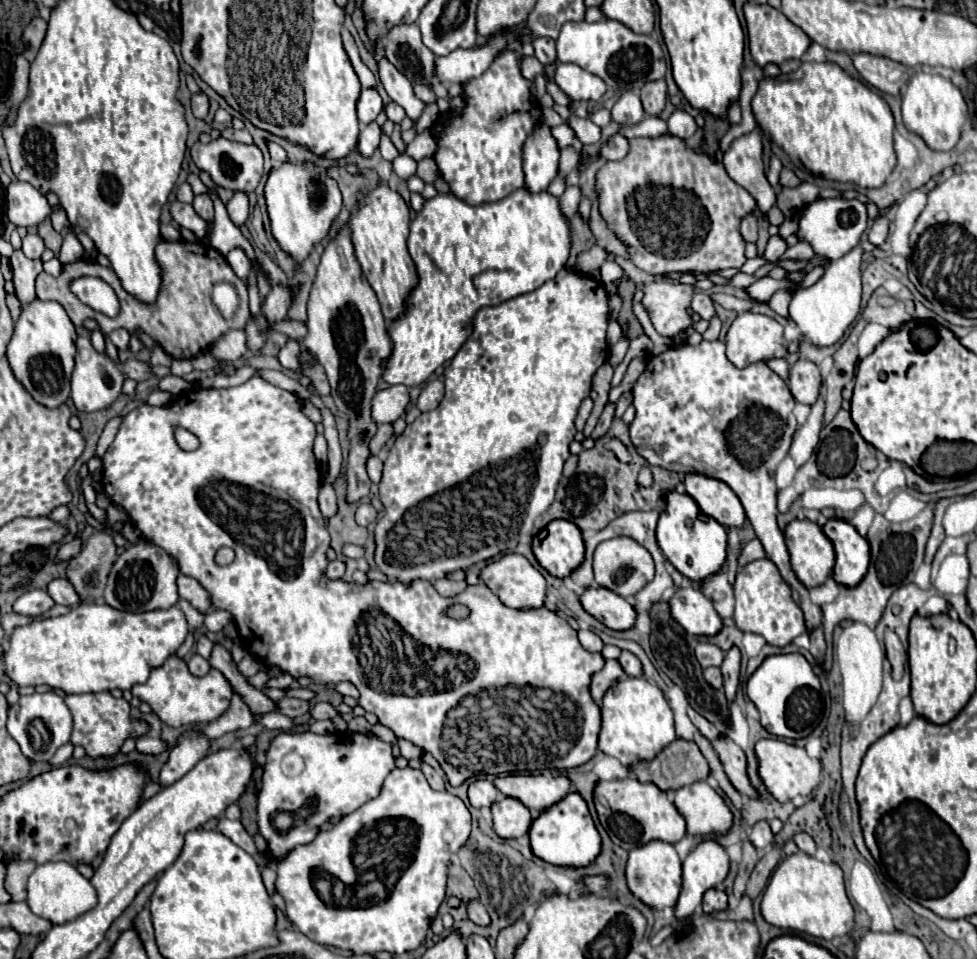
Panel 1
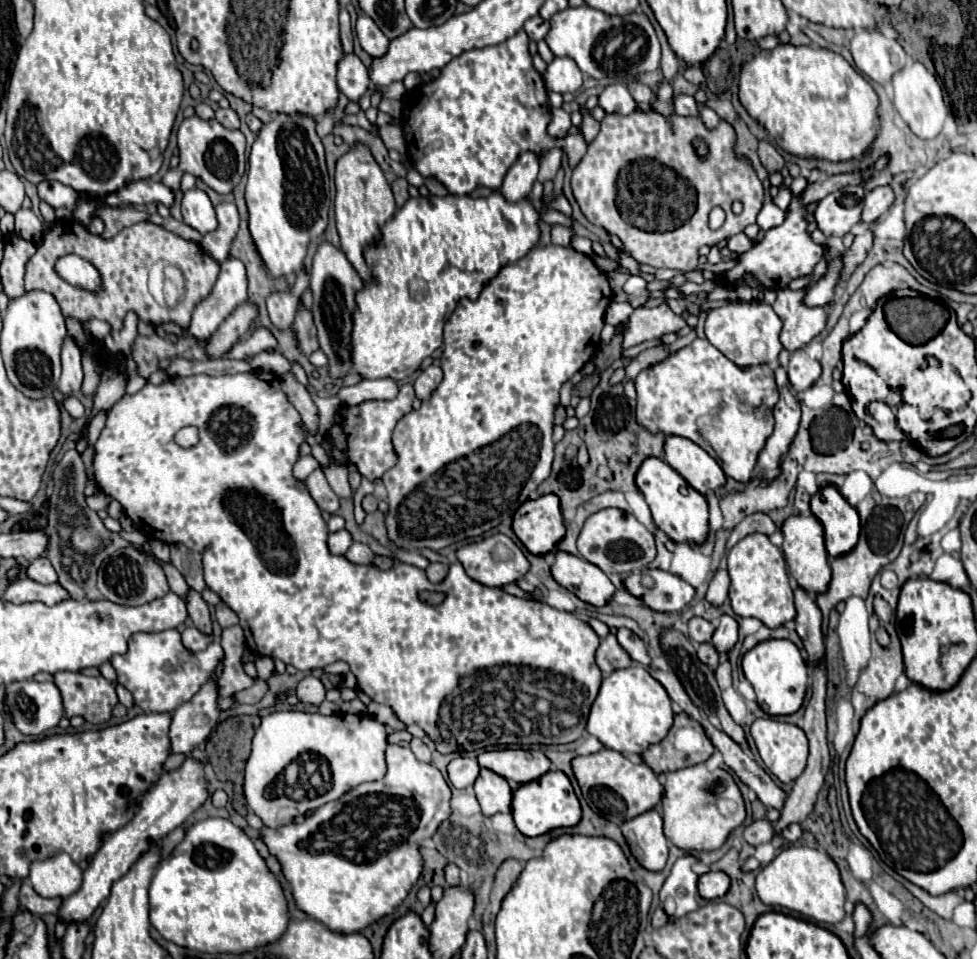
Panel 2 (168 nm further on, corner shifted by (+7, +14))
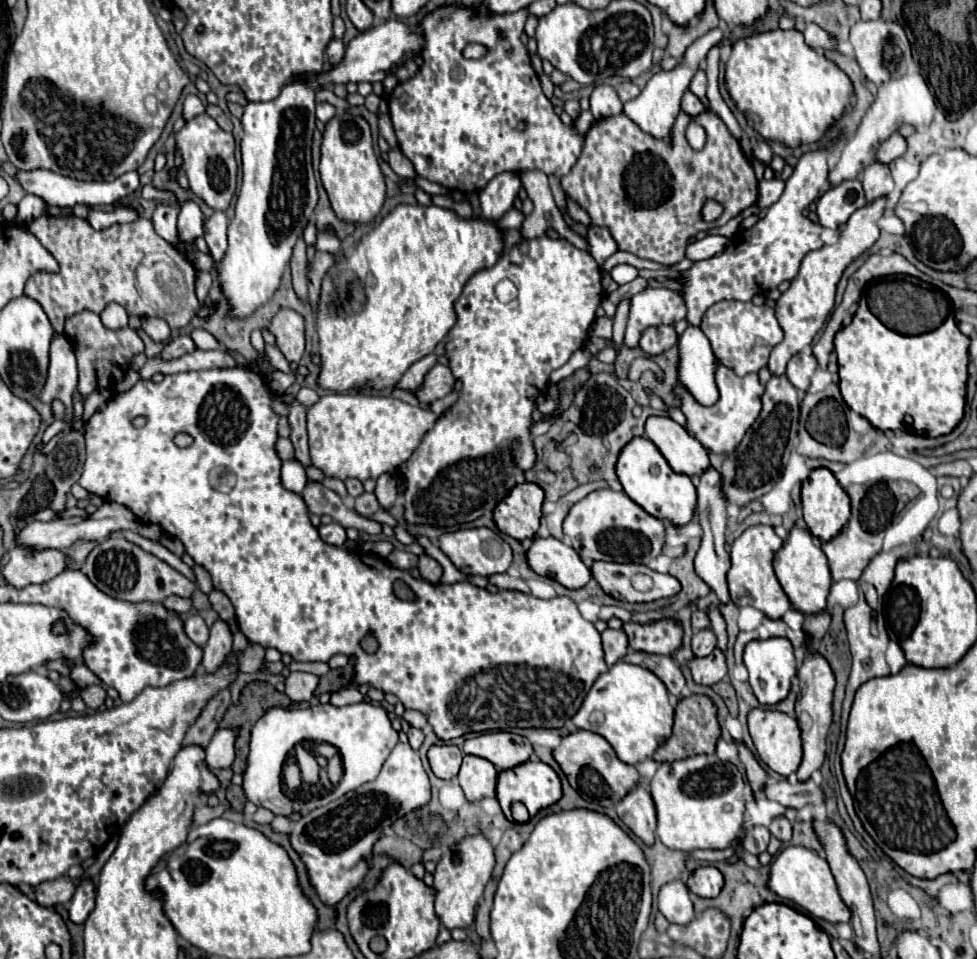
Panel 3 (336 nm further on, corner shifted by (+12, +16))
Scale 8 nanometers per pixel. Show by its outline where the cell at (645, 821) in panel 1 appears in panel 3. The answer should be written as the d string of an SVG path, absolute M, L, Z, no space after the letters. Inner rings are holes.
M576 730L576 732L570 732L568 736L564 736L560 746L556 746L552 750L552 756L560 764L560 768L566 774L570 786L576 792L580 792L580 796L586 802L598 804L602 808L614 806L640 780L634 766L624 764L622 760L618 760L616 752L612 752L612 746L602 736L598 736L594 732L588 732L588 730Z

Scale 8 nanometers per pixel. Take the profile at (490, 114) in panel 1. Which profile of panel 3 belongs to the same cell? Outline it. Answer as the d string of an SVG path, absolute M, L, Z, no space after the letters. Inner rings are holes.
M448 4L428 12L416 24L416 34L424 38L424 48L420 52L422 66L412 78L398 82L398 86L392 90L388 98L388 112L394 120L400 150L414 164L418 176L442 184L448 190L470 194L480 192L500 172L520 174L538 168L544 174L554 174L558 178L570 172L582 152L584 138L572 126L564 126L560 122L550 100L540 88L540 80L530 64L528 50L520 40L528 14L530 12L522 8L520 12L492 16L482 4L478 10ZM500 32L504 32L506 38L500 38ZM470 42L484 44L488 54L480 60L464 58L462 50ZM520 120L528 124L526 130L516 130Z

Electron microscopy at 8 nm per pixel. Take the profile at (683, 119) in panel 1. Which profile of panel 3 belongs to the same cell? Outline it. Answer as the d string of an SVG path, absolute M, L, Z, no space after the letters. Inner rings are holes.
M688 90L688 92L684 94L684 98L682 98L682 110L684 110L690 118L696 118L696 116L702 114L706 108L704 108L704 104Z

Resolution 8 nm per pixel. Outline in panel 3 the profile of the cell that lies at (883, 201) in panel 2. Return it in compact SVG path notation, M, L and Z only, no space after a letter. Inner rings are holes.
M872 162L864 172L862 172L862 186L866 192L866 200L874 202L880 196L888 196L894 190L894 180L890 176L888 164Z

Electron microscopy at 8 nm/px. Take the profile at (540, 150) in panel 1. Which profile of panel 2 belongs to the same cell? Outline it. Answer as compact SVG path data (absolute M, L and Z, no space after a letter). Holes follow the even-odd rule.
M529 150L521 154L517 162L509 168L501 186L501 194L505 194L509 202L527 198L533 182L537 180L537 174L539 174L539 156Z

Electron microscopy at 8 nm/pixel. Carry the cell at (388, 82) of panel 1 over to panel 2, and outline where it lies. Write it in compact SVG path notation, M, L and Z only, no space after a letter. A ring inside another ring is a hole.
M359 14L355 30L357 30L357 38L361 42L361 48L371 58L381 58L381 54L385 54L385 50L389 50L389 40L385 38L385 34L377 28L377 24L369 16Z

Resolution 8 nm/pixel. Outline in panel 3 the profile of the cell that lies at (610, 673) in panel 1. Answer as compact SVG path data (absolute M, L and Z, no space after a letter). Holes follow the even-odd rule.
M606 628L602 632L602 646L606 654L606 664L612 666L618 660L622 660L622 656L628 652L628 638L624 636L624 630Z

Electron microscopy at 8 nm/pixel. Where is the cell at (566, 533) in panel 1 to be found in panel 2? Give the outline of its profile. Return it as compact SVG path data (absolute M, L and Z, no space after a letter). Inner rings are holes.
M547 494L525 502L513 516L513 532L535 556L555 550L561 538L565 538L559 498L555 494Z

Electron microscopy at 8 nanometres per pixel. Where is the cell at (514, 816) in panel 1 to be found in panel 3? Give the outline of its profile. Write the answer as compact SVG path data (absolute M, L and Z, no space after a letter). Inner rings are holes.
M468 754L464 756L458 772L458 782L470 802L486 796L494 796L496 778L498 778L498 770L494 768L492 762L480 756L468 756Z

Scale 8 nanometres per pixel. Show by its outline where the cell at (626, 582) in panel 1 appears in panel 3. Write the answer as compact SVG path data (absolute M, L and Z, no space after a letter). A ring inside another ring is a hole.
M610 488L590 492L584 500L576 502L568 510L562 528L570 546L580 554L580 558L588 566L594 560L648 564L650 560L662 554L666 538L664 520L656 520L654 516L644 512L644 508L640 508L634 500L630 500L624 492L616 492Z

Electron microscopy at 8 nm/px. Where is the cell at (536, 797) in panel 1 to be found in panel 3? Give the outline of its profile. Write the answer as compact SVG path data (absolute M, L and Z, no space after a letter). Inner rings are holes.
M490 732L490 734L466 738L462 750L466 754L474 754L490 760L498 772L524 764L534 754L530 742L514 732Z

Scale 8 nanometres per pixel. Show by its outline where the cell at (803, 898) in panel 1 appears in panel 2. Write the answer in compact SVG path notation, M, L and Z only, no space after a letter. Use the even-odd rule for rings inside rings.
M789 846L781 850L771 864L761 868L755 888L767 906L783 906L825 924L837 924L845 918L845 886L839 868L833 858L815 848Z

